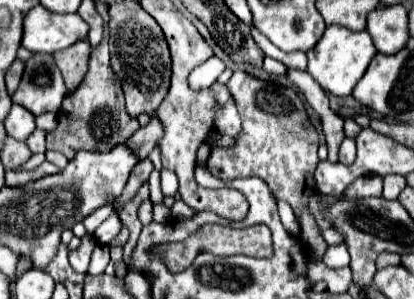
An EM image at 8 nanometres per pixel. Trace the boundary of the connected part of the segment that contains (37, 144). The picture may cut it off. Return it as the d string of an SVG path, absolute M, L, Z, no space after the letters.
M35 130L29 138L27 144L32 153L45 153L45 136L46 132Z

